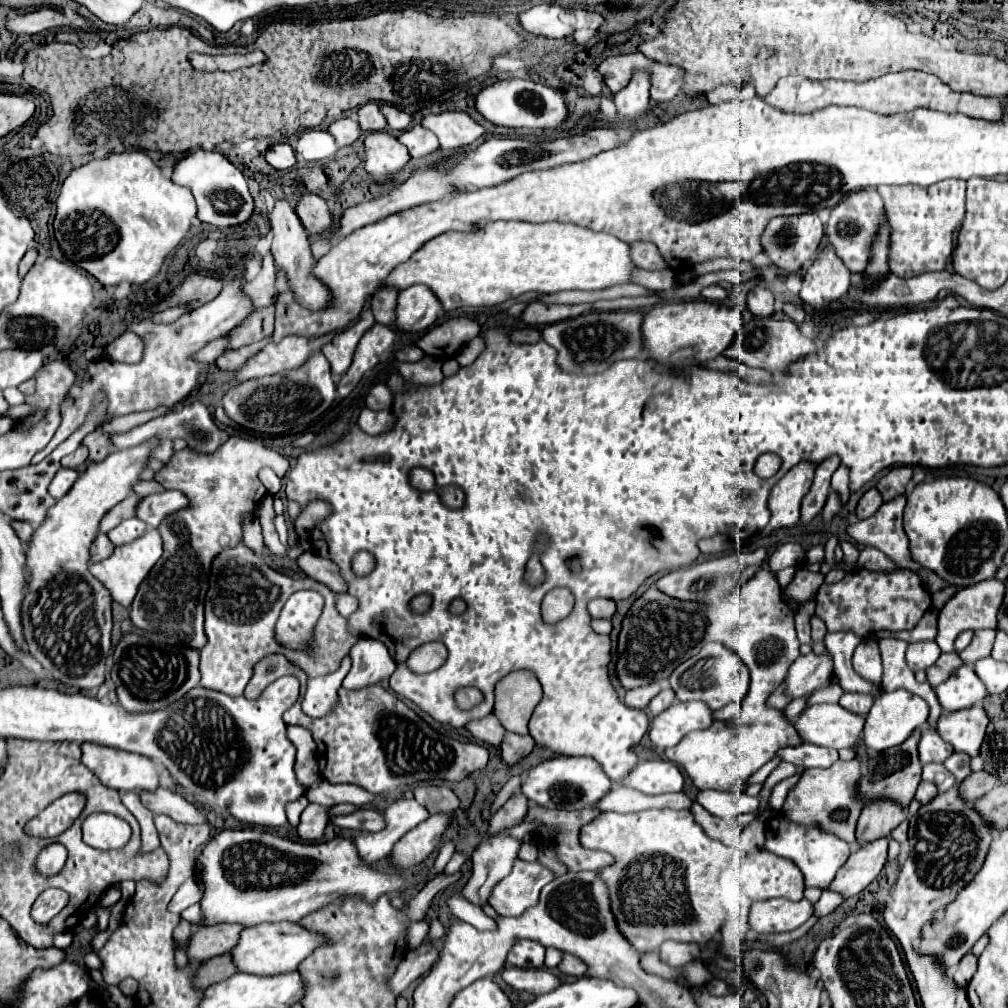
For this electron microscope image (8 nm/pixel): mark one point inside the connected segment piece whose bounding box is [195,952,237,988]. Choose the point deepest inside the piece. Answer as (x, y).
(217, 969)

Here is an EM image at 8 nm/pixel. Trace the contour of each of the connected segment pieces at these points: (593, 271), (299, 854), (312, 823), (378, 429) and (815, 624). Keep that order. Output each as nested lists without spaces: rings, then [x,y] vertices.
[[[501,220],[491,222],[475,232],[445,232],[435,236],[419,248],[407,262],[399,264],[383,282],[383,286],[395,286],[399,290],[409,288],[413,284],[425,284],[439,298],[445,312],[461,308],[461,306],[495,306],[511,298],[519,298],[527,292],[553,294],[559,290],[603,290],[611,286],[629,284],[633,278],[635,264],[629,254],[629,244],[617,240],[611,234],[593,232],[573,224],[547,222],[547,224],[531,224],[531,222],[515,222]]]
[[[257,828],[223,830],[213,836],[197,860],[197,876],[205,882],[205,894],[201,898],[205,924],[239,922],[247,928],[277,920],[297,922],[309,912],[317,912],[329,904],[341,904],[347,896],[373,904],[381,896],[401,894],[407,888],[407,880],[401,874],[381,870],[375,864],[361,860],[351,838],[333,838],[329,842],[293,842],[269,832],[259,832]]]
[[[309,804],[301,814],[301,824],[297,826],[297,832],[303,840],[319,840],[323,836],[325,826],[329,824],[329,806],[321,804]]]
[[[363,410],[359,414],[359,420],[357,420],[357,426],[365,432],[365,434],[371,434],[371,436],[377,436],[377,434],[383,434],[387,432],[395,422],[395,416],[393,412],[375,412],[375,410]]]
[[[813,616],[811,618],[811,648],[813,648],[813,654],[825,654],[827,652],[827,648],[823,644],[825,634],[827,634],[825,624],[817,616]]]

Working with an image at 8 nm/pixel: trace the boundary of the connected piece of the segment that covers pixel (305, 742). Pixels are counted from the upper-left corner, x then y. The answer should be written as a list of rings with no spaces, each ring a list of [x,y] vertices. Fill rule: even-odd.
[[[287,726],[287,738],[297,748],[295,774],[303,786],[311,786],[319,778],[319,764],[315,760],[315,742],[311,734],[301,726]]]

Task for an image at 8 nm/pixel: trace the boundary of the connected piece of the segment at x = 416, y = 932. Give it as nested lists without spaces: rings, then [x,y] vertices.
[[[426,920],[413,922],[407,928],[406,942],[410,950],[416,949],[425,940],[429,931]]]

